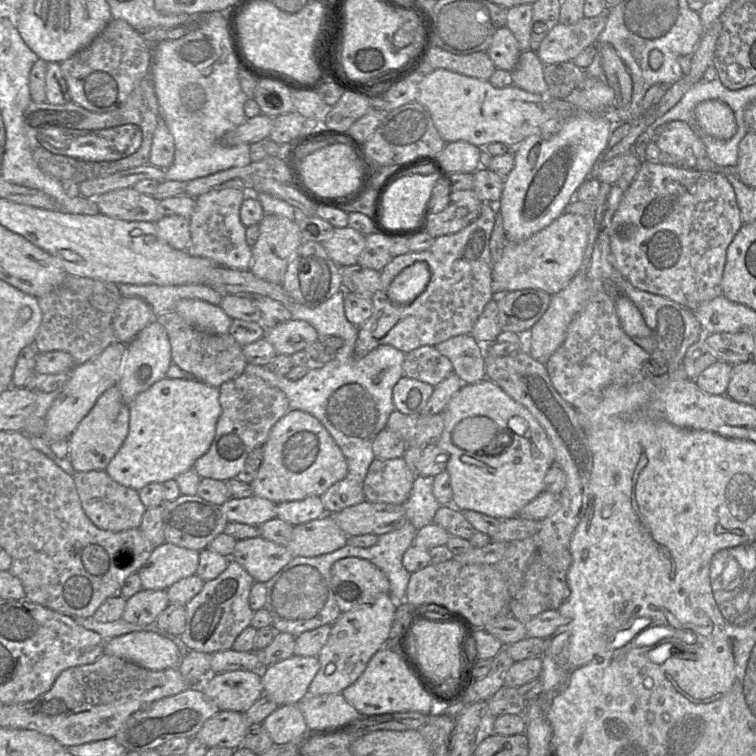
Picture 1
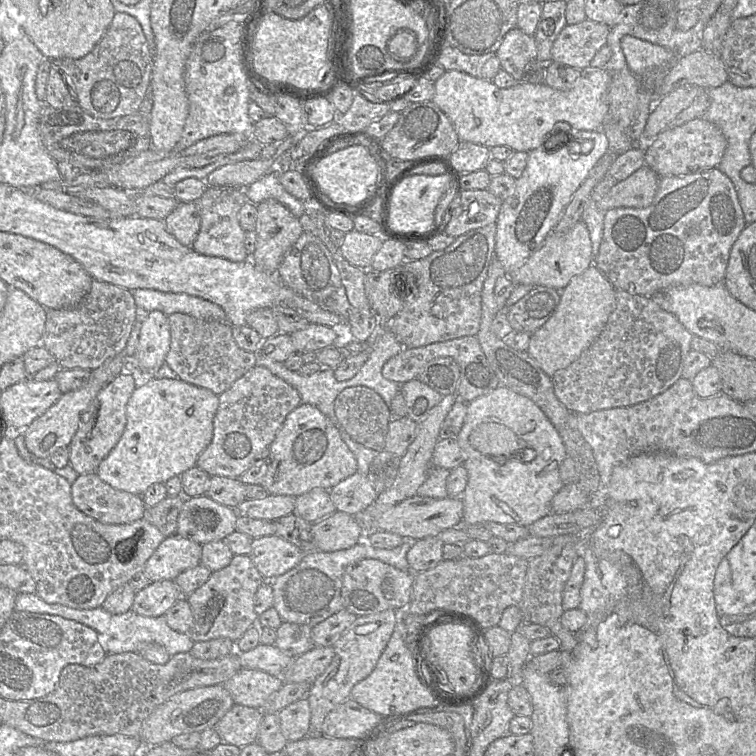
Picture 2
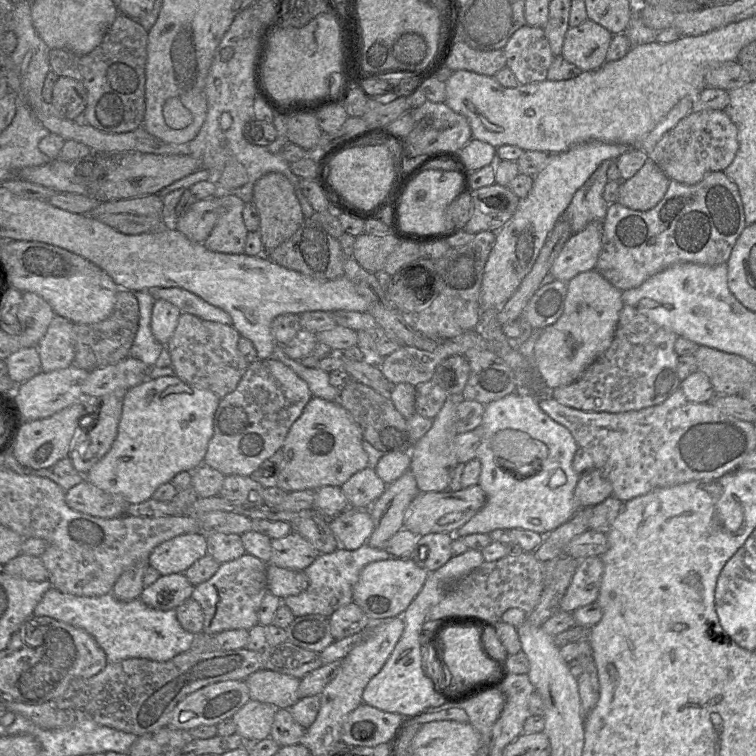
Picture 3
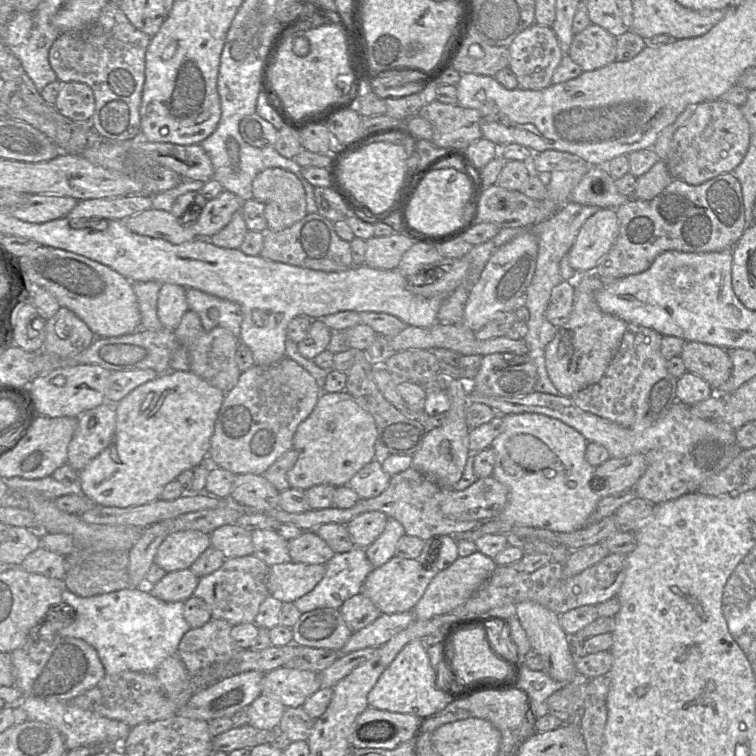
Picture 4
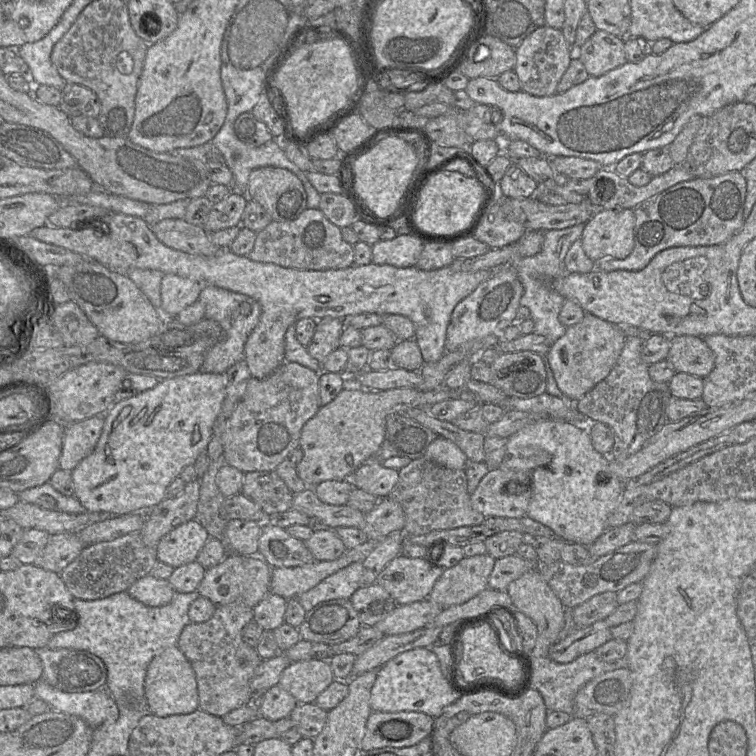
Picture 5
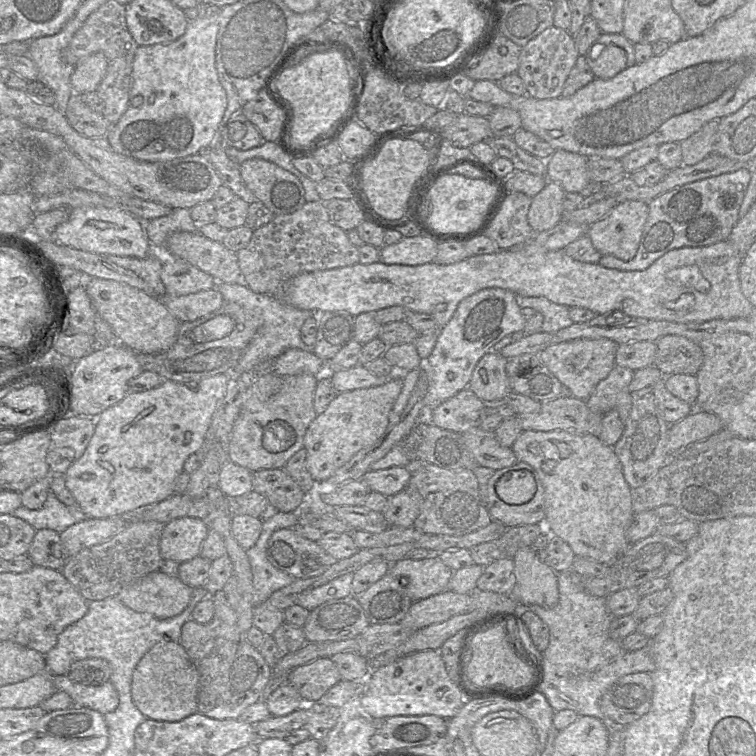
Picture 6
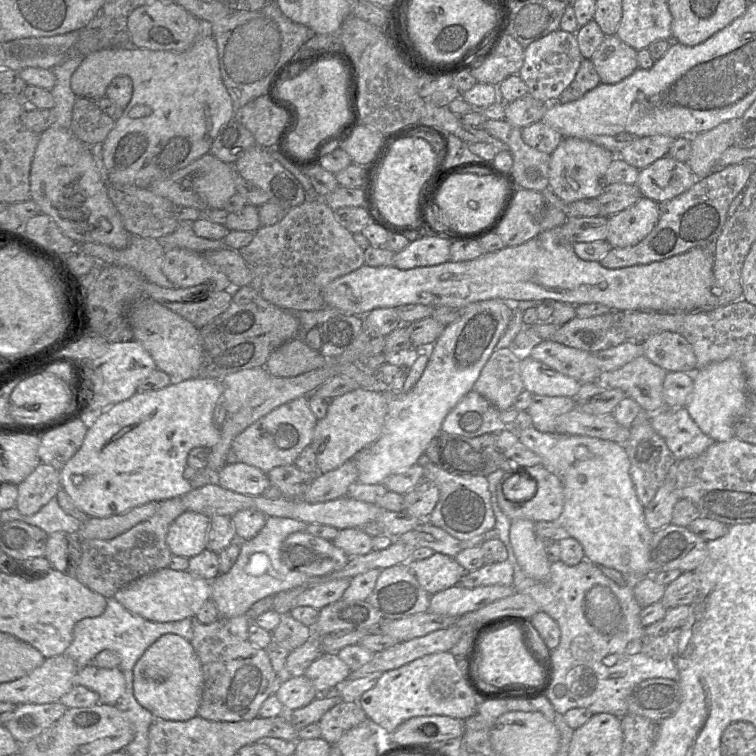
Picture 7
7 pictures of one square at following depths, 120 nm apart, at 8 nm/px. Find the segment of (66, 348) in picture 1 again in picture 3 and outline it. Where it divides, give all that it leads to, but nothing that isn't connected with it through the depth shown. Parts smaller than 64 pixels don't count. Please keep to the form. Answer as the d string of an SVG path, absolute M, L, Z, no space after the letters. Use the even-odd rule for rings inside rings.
M119 289L112 313L104 320L89 324L74 324L73 345L75 356L71 366L87 371L115 364L130 356L139 323L139 304L133 291Z

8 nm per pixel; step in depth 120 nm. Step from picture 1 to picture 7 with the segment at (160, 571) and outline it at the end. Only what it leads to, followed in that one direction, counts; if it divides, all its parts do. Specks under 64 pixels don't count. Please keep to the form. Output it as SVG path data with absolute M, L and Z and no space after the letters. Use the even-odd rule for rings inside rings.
M186 511L170 525L166 541L173 556L190 559L207 549L210 518Z

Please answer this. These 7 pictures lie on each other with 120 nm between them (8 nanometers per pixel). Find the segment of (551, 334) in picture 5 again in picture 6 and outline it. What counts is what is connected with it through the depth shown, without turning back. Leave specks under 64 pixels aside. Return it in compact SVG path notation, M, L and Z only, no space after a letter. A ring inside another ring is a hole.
M516 295L516 302L521 309L532 308L543 315L544 321L540 332L555 333L574 323L569 316L570 308L551 302L545 297Z

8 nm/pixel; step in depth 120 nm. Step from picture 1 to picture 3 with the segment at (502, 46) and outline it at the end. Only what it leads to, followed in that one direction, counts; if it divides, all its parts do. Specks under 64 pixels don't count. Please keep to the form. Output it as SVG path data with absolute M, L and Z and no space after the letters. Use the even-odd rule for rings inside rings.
M524 25L504 47L507 66L520 84L543 81L553 62L549 41L541 27Z

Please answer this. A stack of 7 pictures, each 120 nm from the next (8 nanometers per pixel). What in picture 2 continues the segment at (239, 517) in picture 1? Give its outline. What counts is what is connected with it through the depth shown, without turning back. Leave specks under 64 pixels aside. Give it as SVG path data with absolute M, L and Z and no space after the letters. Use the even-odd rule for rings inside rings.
M268 495L263 499L246 499L236 511L239 516L276 521L293 513L295 498L288 495Z

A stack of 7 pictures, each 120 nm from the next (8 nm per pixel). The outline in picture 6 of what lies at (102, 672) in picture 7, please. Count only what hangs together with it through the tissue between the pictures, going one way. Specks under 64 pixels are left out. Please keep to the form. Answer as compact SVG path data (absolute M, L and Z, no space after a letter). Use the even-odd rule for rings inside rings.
M52 675L56 691L67 693L74 701L74 707L86 707L106 715L118 704L118 693L110 681L99 686L85 686L68 679L66 675Z

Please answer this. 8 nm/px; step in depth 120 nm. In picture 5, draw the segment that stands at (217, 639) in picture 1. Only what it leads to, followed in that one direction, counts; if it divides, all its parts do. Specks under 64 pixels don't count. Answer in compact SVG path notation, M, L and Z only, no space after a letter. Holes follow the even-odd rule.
M228 553L217 565L206 569L196 591L216 606L242 602L254 608L270 592L271 571L272 567L259 555Z

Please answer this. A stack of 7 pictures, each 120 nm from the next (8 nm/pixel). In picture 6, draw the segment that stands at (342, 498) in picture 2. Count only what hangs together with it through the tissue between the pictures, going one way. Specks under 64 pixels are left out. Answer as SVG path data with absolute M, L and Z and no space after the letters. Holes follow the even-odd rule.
M390 467L383 470L369 470L362 480L371 492L392 497L408 486L410 474L405 467Z

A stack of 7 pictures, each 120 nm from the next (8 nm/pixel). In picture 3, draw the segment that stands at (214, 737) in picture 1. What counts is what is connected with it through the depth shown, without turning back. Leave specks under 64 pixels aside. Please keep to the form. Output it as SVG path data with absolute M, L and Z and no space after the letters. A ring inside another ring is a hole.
M250 699L232 716L236 733L251 742L269 737L276 711L272 704Z

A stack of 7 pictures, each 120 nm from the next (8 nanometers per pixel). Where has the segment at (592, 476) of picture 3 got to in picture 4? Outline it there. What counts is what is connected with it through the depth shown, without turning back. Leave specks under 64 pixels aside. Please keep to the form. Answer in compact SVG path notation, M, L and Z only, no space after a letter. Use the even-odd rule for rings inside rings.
M632 454L622 458L609 458L595 467L594 477L591 480L593 490L601 498L619 493L635 485L647 468L643 454ZM602 482L604 486L596 486Z

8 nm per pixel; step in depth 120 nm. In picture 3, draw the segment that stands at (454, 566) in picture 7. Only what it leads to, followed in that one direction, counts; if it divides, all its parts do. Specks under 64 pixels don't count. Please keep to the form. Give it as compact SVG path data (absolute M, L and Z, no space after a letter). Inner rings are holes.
M391 558L367 564L353 587L355 602L371 620L402 616L421 591L429 573L412 559Z

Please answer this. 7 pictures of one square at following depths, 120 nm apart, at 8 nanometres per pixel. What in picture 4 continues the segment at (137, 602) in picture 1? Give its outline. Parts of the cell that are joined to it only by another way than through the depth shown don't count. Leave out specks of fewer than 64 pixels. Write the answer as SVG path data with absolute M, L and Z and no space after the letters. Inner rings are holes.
M190 568L168 572L152 586L147 586L149 592L165 602L186 601L193 596L199 577Z

